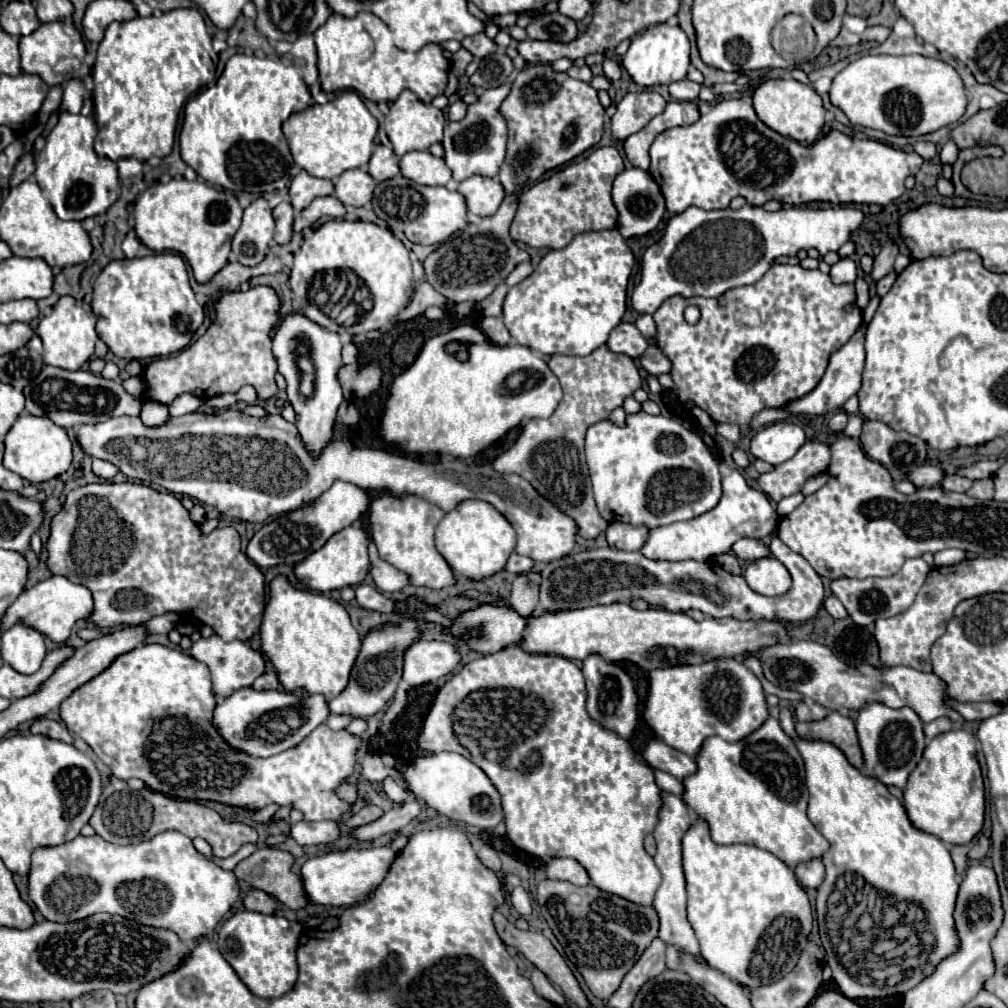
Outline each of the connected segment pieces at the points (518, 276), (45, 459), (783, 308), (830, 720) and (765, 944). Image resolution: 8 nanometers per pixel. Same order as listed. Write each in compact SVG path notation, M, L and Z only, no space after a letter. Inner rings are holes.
M525 261L525 263L519 263L511 273L509 273L509 277L505 279L505 283L509 285L509 287L513 287L513 285L517 285L517 283L521 283L525 277L529 277L533 273L533 265L529 263L529 261Z
M21 415L15 421L15 425L9 429L9 433L5 435L3 465L33 485L49 481L61 473L65 473L71 467L71 459L73 459L71 441L69 441L65 429L57 427L51 419Z
M771 265L771 269L757 283L729 289L727 293L723 293L723 297L715 299L671 297L655 311L653 319L657 323L659 349L673 363L671 377L679 391L679 399L693 401L717 423L737 423L743 435L751 431L751 417L761 409L783 407L791 399L803 397L813 391L825 373L831 353L847 343L863 323L853 283L835 285L829 275L821 273L819 269L807 271L801 265ZM687 305L699 307L701 319L697 325L689 325L683 319L683 311ZM741 305L755 309L759 313L759 319L743 319Z
M831 711L821 721L811 723L797 723L797 733L803 739L823 739L833 745L837 745L853 767L863 769L863 753L859 749L859 739L855 731L855 721L847 715L841 715L839 711Z
M697 817L695 823L687 829L687 833L683 835L681 839L681 847L683 847L683 869L685 869L685 879L687 879L687 915L689 915L689 923L693 925L693 931L697 935L697 941L701 945L701 955L703 959L717 971L729 975L729 979L741 983L741 985L747 985L749 989L755 989L759 985L765 985L765 983L771 983L771 981L779 981L783 979L793 967L795 963L799 961L799 955L801 951L805 949L807 945L807 935L811 931L811 905L809 905L809 897L805 893L805 889L797 883L795 879L795 873L781 861L777 859L773 853L769 851L763 851L755 845L741 845L741 843L735 843L735 845L717 845L711 841L711 835L709 835L709 827L707 827L707 821Z

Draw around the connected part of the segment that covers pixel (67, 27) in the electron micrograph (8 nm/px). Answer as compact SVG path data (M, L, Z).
M71 19L65 21L53 21L53 23L43 23L35 33L21 37L19 39L19 51L21 51L21 69L25 73L35 73L39 75L49 87L53 85L61 85L67 77L59 75L53 71L55 63L63 57L77 57L79 61L83 61L85 57L85 45L83 45L83 37L81 33L75 29Z

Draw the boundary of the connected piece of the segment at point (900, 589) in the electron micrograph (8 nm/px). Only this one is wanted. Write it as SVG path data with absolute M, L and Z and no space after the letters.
M915 557L915 559L907 559L905 565L901 567L901 571L893 577L887 577L887 579L883 579L883 577L835 579L831 583L831 591L841 599L847 613L851 615L851 619L857 625L869 625L869 623L875 623L879 617L893 617L893 615L905 611L915 601L915 595L921 589L921 585L925 583L929 571L931 571L931 567L921 557Z

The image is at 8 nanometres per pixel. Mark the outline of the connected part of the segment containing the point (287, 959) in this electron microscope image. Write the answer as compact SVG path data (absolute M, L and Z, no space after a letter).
M239 911L227 919L217 937L217 947L225 961L237 971L241 981L257 997L281 997L293 989L297 981L295 951L301 935L301 925L277 915L263 915L255 911Z

